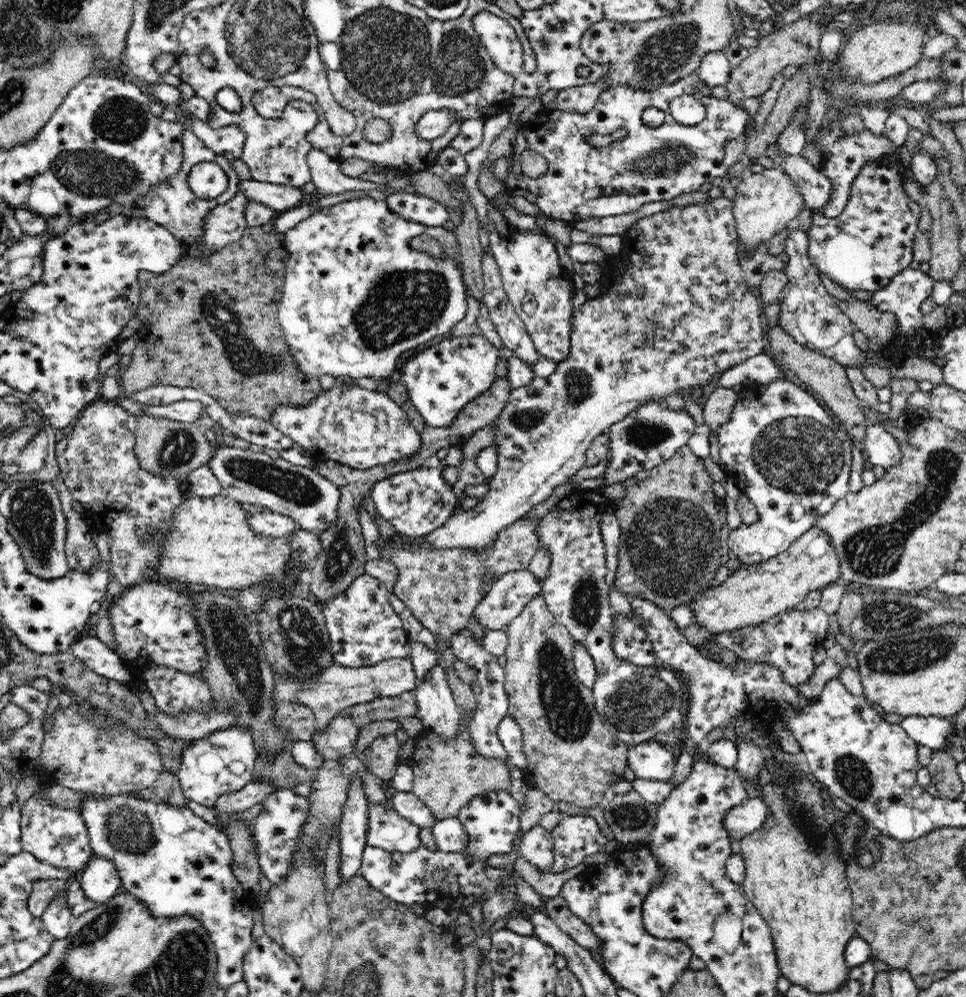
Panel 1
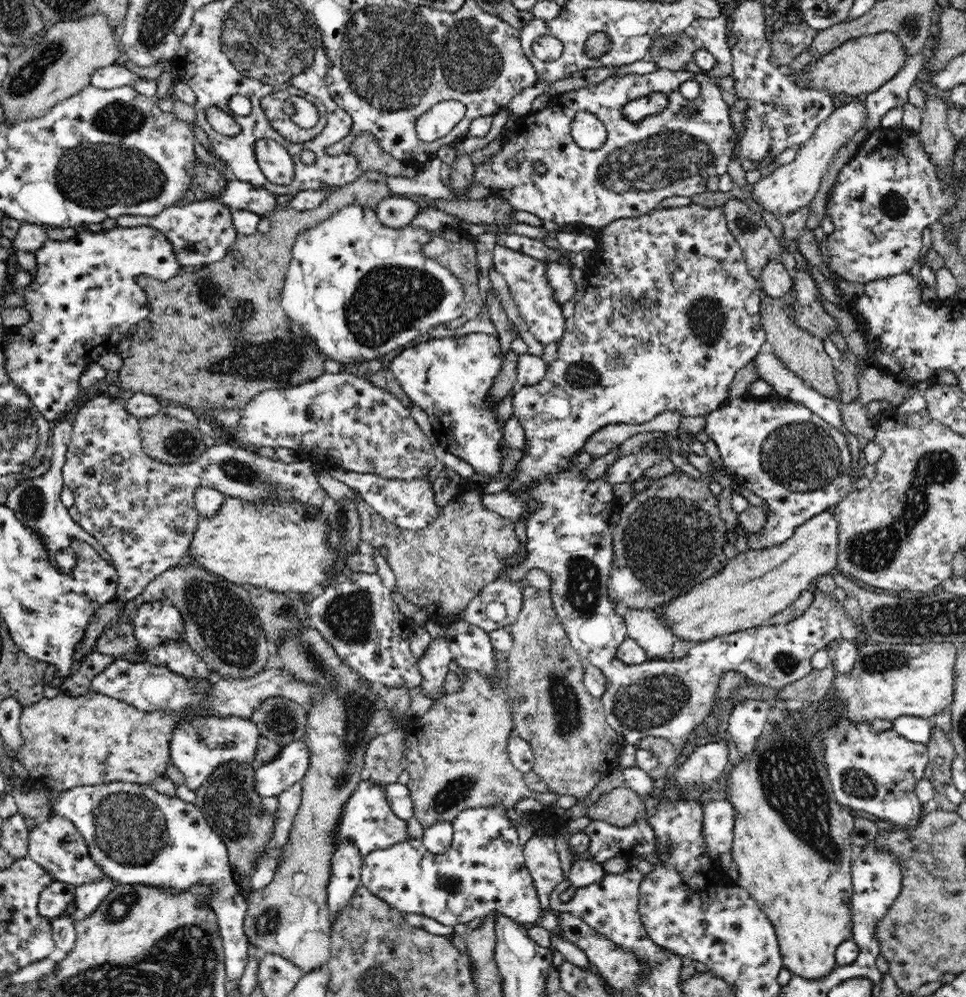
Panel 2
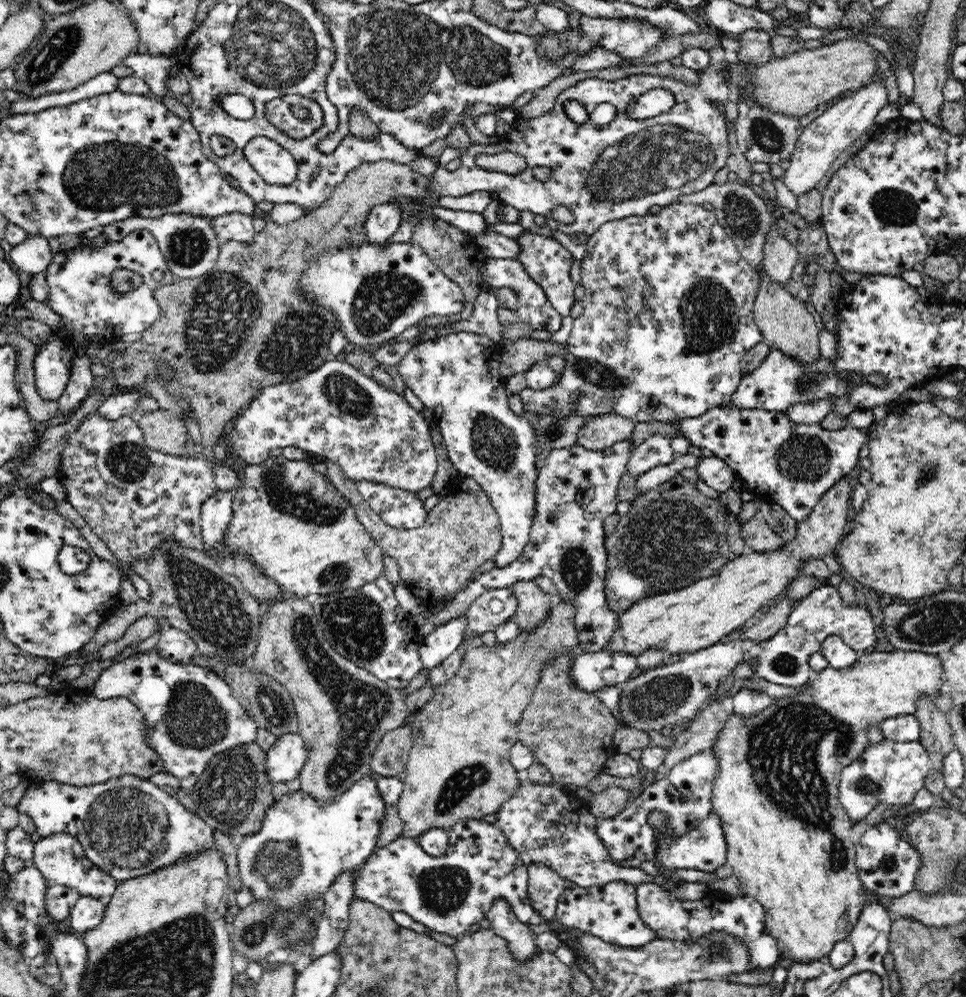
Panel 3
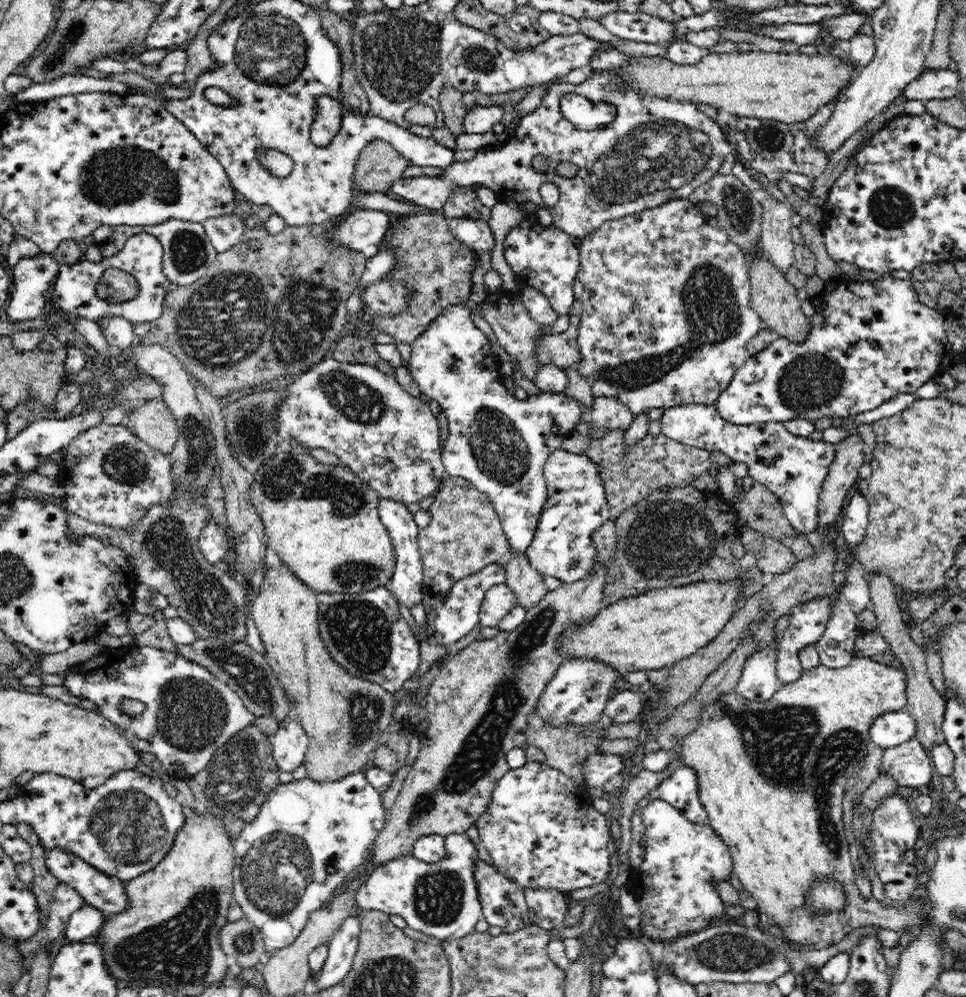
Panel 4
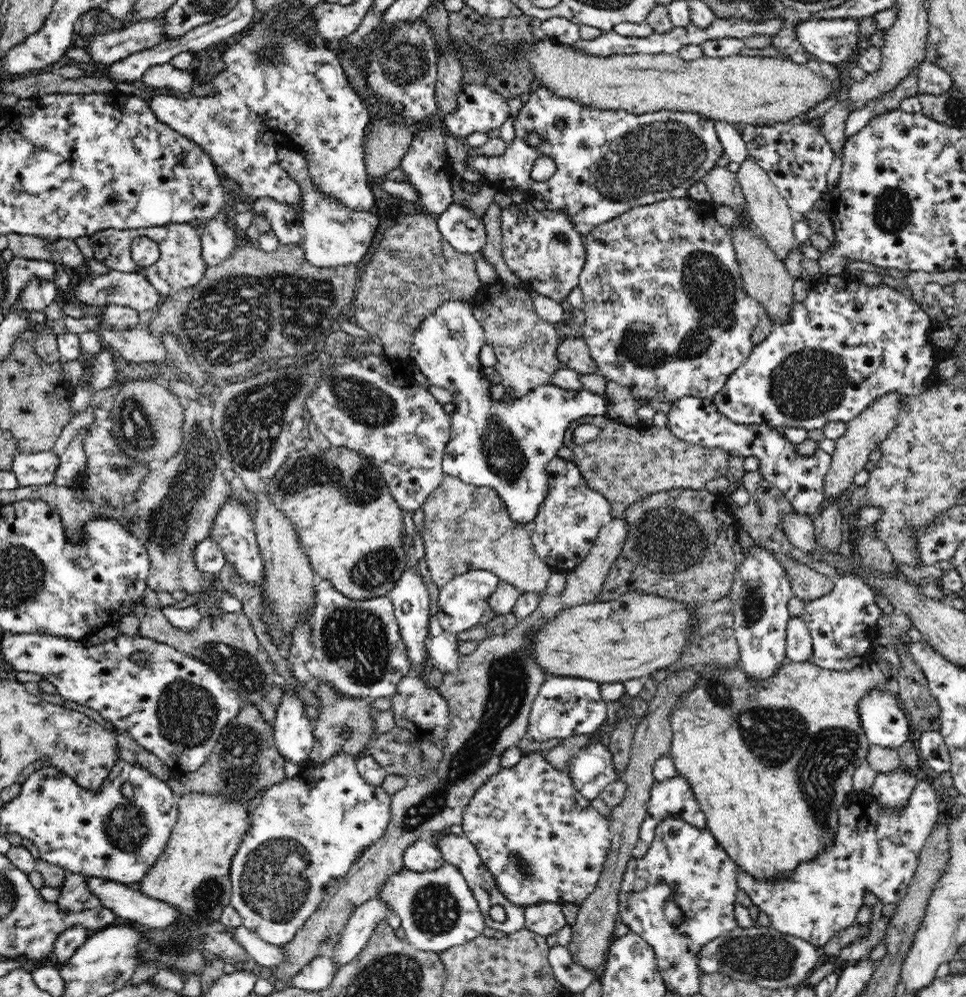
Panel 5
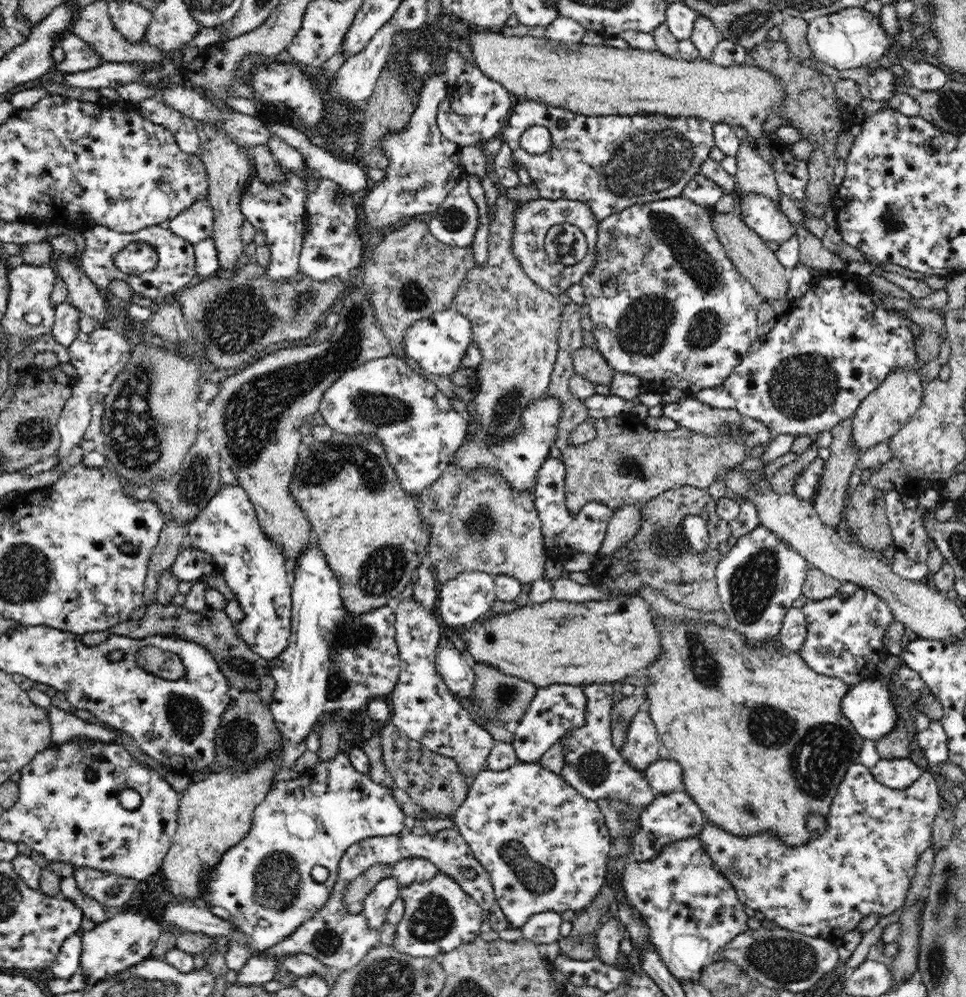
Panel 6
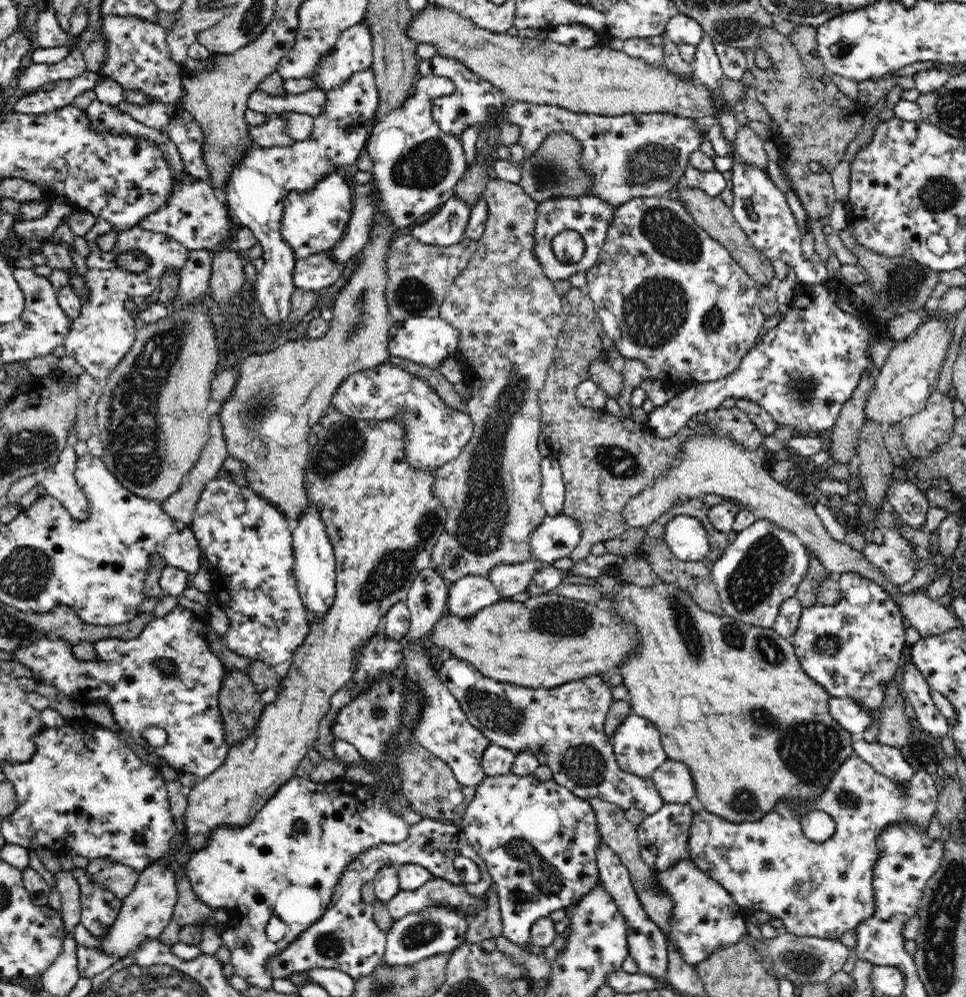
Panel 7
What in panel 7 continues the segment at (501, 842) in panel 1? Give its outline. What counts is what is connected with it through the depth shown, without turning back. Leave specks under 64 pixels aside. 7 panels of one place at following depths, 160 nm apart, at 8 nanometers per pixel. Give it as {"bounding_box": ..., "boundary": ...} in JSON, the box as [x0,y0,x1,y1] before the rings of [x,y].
{"bounding_box":[384,907,470,967],"boundary":[[[429,907],[420,913],[394,921],[387,930],[384,964],[388,967],[411,966],[436,954],[452,954],[463,944],[470,924],[470,915],[446,907]]]}

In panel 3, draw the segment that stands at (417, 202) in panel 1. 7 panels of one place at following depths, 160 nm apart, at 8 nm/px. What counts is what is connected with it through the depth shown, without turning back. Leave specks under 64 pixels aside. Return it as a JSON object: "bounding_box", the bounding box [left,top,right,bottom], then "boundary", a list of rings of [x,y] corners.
{"bounding_box":[364,201,405,244],"boundary":[[[392,201],[377,205],[366,217],[364,232],[370,244],[384,244],[398,230],[405,217]]]}

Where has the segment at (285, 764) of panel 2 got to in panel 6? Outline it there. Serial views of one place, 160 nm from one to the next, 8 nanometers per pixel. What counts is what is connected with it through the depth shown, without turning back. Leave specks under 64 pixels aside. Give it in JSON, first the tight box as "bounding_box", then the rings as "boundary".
{"bounding_box":[269,544,400,743],"boundary":[[[310,544],[308,550],[295,562],[292,589],[292,630],[288,648],[269,661],[269,672],[276,682],[276,690],[269,709],[284,740],[301,743],[313,729],[314,722],[324,712],[358,711],[376,696],[386,696],[394,691],[400,674],[400,659],[395,639],[395,614],[393,604],[388,604],[367,614],[349,614],[343,608],[339,594],[339,580],[330,569],[326,556],[319,546]]]}

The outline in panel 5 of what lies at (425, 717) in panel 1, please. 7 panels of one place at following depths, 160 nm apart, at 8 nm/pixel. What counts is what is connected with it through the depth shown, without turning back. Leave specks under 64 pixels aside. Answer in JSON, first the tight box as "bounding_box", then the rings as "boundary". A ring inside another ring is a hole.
{"bounding_box":[410,300,609,635],"boundary":[[[447,300],[440,305],[440,308],[436,310],[434,314],[428,315],[421,323],[418,329],[413,334],[413,343],[410,351],[410,360],[413,362],[413,366],[418,367],[422,374],[428,379],[430,385],[439,386],[449,390],[453,394],[453,404],[456,410],[451,416],[451,440],[448,442],[444,455],[443,455],[443,470],[446,476],[455,477],[466,484],[472,486],[482,486],[486,488],[492,488],[498,493],[498,497],[504,501],[510,517],[516,521],[516,523],[522,523],[526,527],[531,527],[533,518],[536,516],[540,503],[544,502],[545,496],[548,495],[548,472],[547,464],[552,461],[552,458],[557,457],[558,450],[563,446],[564,436],[569,424],[583,416],[605,416],[609,410],[608,401],[606,397],[600,394],[592,393],[585,389],[575,391],[566,390],[556,385],[542,385],[534,388],[528,394],[522,396],[522,398],[514,400],[492,400],[490,398],[490,385],[486,381],[486,377],[482,375],[482,368],[484,368],[479,361],[480,348],[486,344],[485,332],[482,325],[476,320],[475,314],[471,311],[471,306],[467,301]],[[469,570],[464,574],[459,574],[450,582],[439,588],[438,612],[434,615],[440,626],[446,632],[457,635],[477,625],[484,612],[488,610],[490,596],[496,590],[497,584],[501,580],[496,574],[486,570]]]}

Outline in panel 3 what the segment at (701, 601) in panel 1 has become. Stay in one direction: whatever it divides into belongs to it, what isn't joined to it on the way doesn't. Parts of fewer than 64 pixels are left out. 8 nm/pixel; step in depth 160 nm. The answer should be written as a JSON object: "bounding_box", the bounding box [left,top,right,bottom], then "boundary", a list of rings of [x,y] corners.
{"bounding_box":[605,478,850,656],"boundary":[[[842,478],[836,482],[826,494],[816,503],[808,518],[797,523],[797,535],[795,539],[784,544],[778,551],[772,553],[753,552],[748,555],[733,557],[718,574],[708,578],[701,578],[690,586],[685,586],[677,591],[665,592],[641,598],[624,612],[619,613],[616,628],[612,633],[610,642],[605,646],[605,650],[612,652],[623,652],[640,656],[648,648],[659,648],[668,650],[670,654],[682,654],[696,652],[706,646],[712,646],[728,636],[733,630],[744,626],[746,622],[753,622],[754,616],[760,614],[764,608],[795,580],[795,576],[801,573],[801,564],[808,558],[818,558],[823,560],[827,555],[836,554],[836,545],[840,542],[840,536],[844,534],[844,528],[848,522],[848,512],[850,507],[850,486],[849,478]]]}

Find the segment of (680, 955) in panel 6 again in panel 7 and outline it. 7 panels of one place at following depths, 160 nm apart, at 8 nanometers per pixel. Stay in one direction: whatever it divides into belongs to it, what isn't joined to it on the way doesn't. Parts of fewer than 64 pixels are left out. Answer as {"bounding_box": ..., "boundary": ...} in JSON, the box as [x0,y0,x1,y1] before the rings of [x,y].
{"bounding_box":[656,858,749,966],"boundary":[[[682,858],[664,872],[656,872],[656,883],[659,890],[671,896],[675,903],[671,934],[666,937],[671,939],[667,942],[674,943],[691,966],[700,964],[718,948],[738,942],[749,934],[746,927],[749,911],[740,907],[730,892],[704,874],[689,858]]]}

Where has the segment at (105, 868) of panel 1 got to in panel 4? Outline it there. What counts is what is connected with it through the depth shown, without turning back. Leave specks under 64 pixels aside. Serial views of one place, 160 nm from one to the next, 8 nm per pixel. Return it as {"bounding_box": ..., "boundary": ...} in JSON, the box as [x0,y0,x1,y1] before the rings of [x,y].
{"bounding_box":[65,904,105,943],"boundary":[[[87,904],[72,914],[65,929],[66,938],[70,943],[91,941],[103,928],[105,920],[102,910]]]}

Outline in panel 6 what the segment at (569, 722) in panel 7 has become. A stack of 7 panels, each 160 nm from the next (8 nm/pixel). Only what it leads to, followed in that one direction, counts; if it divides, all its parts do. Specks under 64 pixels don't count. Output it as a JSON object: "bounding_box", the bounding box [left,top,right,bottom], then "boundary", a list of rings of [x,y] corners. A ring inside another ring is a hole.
{"bounding_box":[434,637,656,807],"boundary":[[[448,637],[440,638],[434,654],[435,667],[448,689],[458,698],[472,701],[475,676],[472,661]],[[592,683],[584,688],[586,695],[585,721],[581,727],[572,729],[566,736],[561,738],[564,751],[564,766],[561,770],[561,777],[584,795],[588,800],[612,799],[620,800],[624,804],[633,804],[638,807],[646,807],[652,800],[656,792],[649,785],[647,778],[640,771],[636,771],[627,764],[621,751],[613,745],[611,737],[611,707],[614,690],[610,683]]]}

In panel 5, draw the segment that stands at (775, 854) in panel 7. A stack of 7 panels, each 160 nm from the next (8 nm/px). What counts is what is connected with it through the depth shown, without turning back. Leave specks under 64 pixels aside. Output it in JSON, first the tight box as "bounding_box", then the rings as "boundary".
{"bounding_box":[737,779,939,948],"boundary":[[[928,779],[918,780],[908,800],[899,811],[886,811],[870,793],[852,790],[838,809],[835,841],[809,861],[800,862],[789,877],[778,877],[773,883],[756,879],[737,866],[738,889],[746,892],[752,903],[770,917],[771,928],[781,934],[794,936],[819,948],[837,936],[840,930],[852,926],[864,905],[864,894],[872,892],[885,904],[899,904],[907,894],[914,876],[918,855],[926,844],[938,820],[939,794]]]}

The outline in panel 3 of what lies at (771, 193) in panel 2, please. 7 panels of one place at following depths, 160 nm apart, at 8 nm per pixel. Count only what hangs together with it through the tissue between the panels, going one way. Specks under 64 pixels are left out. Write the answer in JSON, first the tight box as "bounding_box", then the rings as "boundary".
{"bounding_box":[783,72,888,195],"boundary":[[[876,72],[876,78],[840,101],[828,107],[801,132],[796,148],[785,169],[783,182],[796,195],[812,190],[826,176],[832,163],[843,150],[856,142],[870,127],[875,127],[878,112],[888,104],[888,89],[884,75]]]}

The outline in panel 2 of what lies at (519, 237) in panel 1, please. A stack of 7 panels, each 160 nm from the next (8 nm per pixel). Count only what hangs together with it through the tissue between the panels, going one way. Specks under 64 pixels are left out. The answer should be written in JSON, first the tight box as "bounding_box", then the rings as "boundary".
{"bounding_box":[493,246,567,346],"boundary":[[[505,246],[493,249],[493,267],[506,281],[511,297],[517,304],[520,315],[526,322],[534,338],[546,346],[550,342],[559,342],[565,331],[567,319],[562,315],[562,306],[555,299],[552,287],[545,277],[547,261],[532,258]]]}

